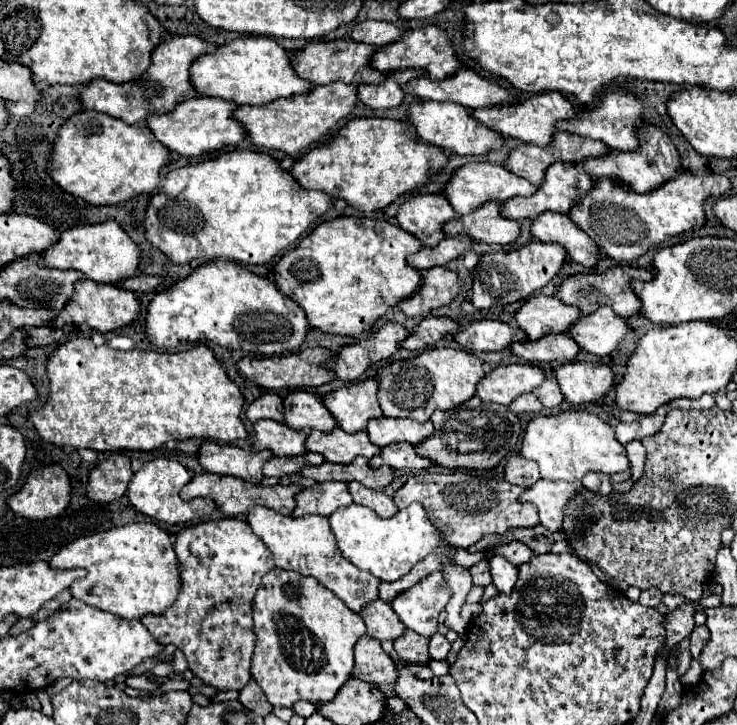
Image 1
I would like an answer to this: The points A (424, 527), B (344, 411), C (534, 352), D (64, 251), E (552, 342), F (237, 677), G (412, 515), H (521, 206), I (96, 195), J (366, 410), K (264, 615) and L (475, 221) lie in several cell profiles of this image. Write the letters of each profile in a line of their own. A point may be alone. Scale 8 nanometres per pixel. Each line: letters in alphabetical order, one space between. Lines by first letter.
A G
B J
C E
D
F
H
I
K
L

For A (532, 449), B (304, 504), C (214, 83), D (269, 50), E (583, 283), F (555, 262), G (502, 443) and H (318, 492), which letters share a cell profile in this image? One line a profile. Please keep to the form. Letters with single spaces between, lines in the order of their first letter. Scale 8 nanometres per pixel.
A
B H
C D
E
F
G

